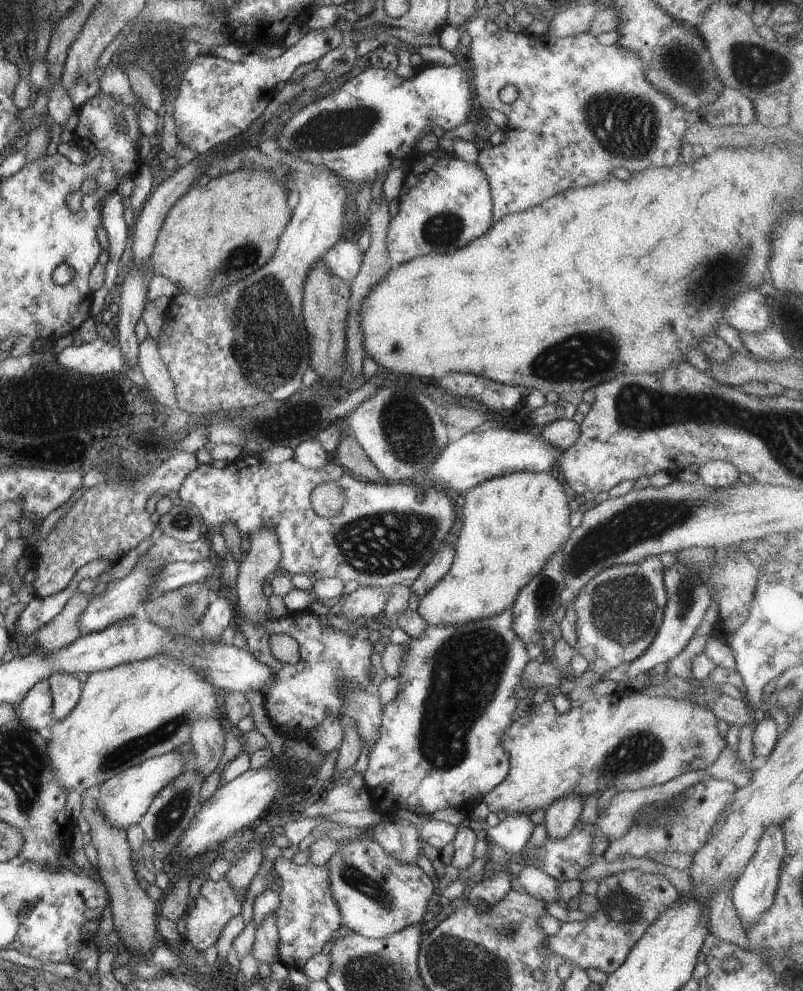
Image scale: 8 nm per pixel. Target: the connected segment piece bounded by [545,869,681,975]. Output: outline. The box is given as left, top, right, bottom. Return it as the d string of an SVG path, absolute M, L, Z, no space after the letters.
M640 869L614 873L599 880L596 898L602 903L602 908L597 914L590 916L585 922L562 923L559 932L554 935L547 935L545 938L546 950L565 958L565 960L570 960L579 969L596 968L607 975L612 974L626 960L630 949L658 918L658 915L668 907L677 905L680 897L673 882L667 880L664 873L654 874L643 872Z

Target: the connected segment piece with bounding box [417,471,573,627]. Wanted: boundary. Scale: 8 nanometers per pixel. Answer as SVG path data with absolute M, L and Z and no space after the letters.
M518 471L502 477L496 477L489 481L483 482L474 488L471 488L462 502L462 530L460 532L458 542L456 542L455 558L450 570L442 577L440 582L435 584L433 589L430 589L420 600L417 611L422 615L422 618L430 626L457 626L476 622L485 618L493 617L494 615L502 614L506 609L511 609L515 603L516 597L523 586L530 582L532 577L538 576L541 570L546 566L550 557L563 549L565 542L570 538L573 531L569 523L570 508L568 502L572 499L571 493L559 480L558 475L552 476L552 473L533 473L530 471Z

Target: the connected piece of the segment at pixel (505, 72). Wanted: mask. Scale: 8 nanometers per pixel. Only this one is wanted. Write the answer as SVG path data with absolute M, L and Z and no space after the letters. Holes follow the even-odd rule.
M484 16L474 18L474 20L468 19L464 28L470 35L470 53L468 56L472 62L471 70L473 72L470 83L472 84L474 100L478 104L477 106L483 112L487 108L493 108L494 110L504 112L509 117L508 125L502 129L506 133L506 140L496 147L492 146L481 150L477 158L477 163L486 173L486 178L489 182L493 202L493 217L496 222L506 215L538 206L547 198L565 190L584 188L594 183L609 181L612 178L612 172L616 168L626 168L632 174L641 173L650 167L674 167L680 162L681 156L679 150L683 144L684 134L686 134L686 130L690 126L691 115L685 108L682 108L650 84L650 81L645 77L645 67L642 64L641 58L634 54L634 52L626 50L616 43L609 46L602 45L589 32L567 37L551 37L548 33L538 36L529 35L524 31L511 32L508 29L498 27L495 21L486 20ZM508 84L513 84L518 90L518 98L509 105L502 103L500 97L498 97L500 90Z

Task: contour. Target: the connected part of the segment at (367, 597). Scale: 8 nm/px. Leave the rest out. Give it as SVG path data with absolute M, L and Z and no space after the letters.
M360 585L354 592L343 595L344 605L340 617L356 621L360 616L374 620L386 606L390 590L385 592L381 587Z

